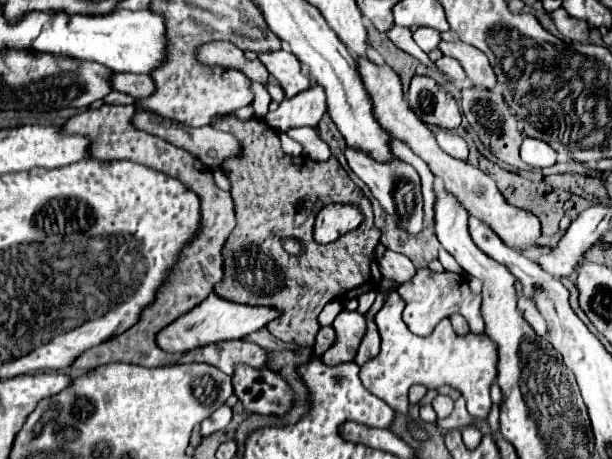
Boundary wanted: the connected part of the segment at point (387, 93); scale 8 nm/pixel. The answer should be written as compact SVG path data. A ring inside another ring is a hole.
M354 56L354 60L358 66L358 74L362 78L362 84L366 86L366 92L370 94L370 98L374 100L374 118L378 118L378 124L382 126L382 130L386 130L392 138L398 138L404 144L408 144L412 148L412 152L418 154L430 166L430 170L438 178L438 182L448 192L452 192L472 216L486 222L508 246L518 248L518 250L528 250L530 246L534 246L540 238L540 220L526 210L510 206L504 200L504 196L500 194L496 182L490 176L486 176L480 168L468 164L466 160L450 158L450 154L446 154L438 146L434 132L410 110L408 102L404 100L400 78L390 66L386 66L386 64L378 66L378 64L370 62L368 58L358 58L358 56Z

